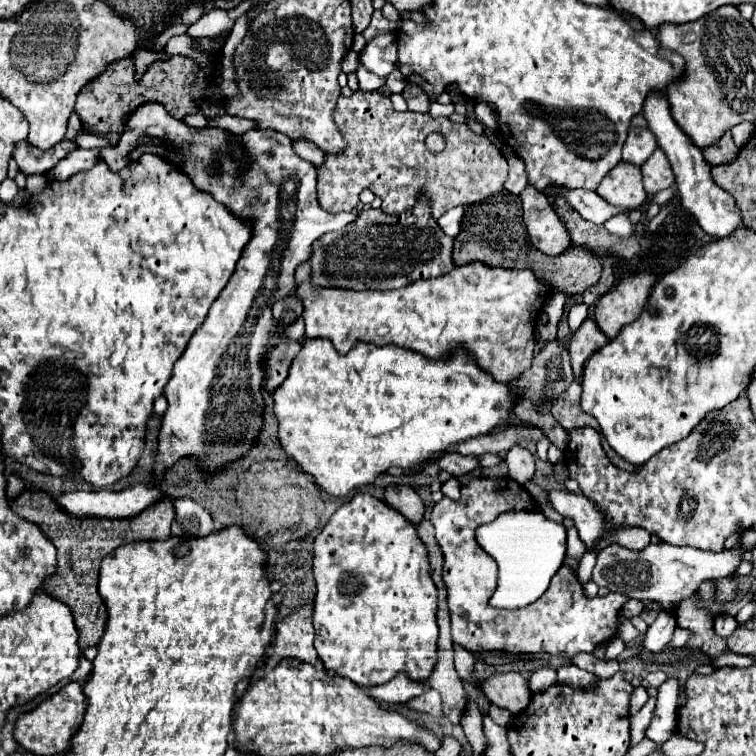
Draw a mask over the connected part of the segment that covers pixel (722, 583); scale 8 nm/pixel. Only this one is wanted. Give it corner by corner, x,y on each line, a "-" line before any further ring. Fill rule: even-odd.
724,577
724,579
718,579
718,599
720,601
730,601
734,599
736,595
736,581
732,577

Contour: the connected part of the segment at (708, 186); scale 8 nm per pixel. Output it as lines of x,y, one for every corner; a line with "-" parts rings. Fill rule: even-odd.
662,91
648,93
648,97
644,101
644,107
642,107
642,115
648,123
648,129
652,129
652,133
656,135
660,149
670,159
670,165
672,165
672,171
676,175
676,183
678,183
678,191
680,191
680,199
682,199
684,209
696,217
696,221
704,229
704,233
708,233
712,237
726,237
736,227
742,227
742,217
740,217
740,211
734,203
734,197
730,193
726,193
724,189
720,189
718,185
714,185
712,173
710,173
712,167
704,161
702,149
696,149
696,145
692,145
688,141
688,135
672,121
670,105
668,105
668,99

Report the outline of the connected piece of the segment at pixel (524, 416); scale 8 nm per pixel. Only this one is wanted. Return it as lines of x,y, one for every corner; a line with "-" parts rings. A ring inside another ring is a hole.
556,339
546,341
544,347
542,347
542,351
534,357
532,367
530,367
528,371
524,371
524,373
516,379
516,387
518,387
520,393
522,393
522,399
520,399
518,405
514,407
516,417
518,417
522,423
540,427
540,429
546,433
546,437
550,439
550,443
554,443
558,449
564,449
564,447
566,447
566,443
568,443
568,431
556,423
556,419
550,415
550,407
552,407
552,401
554,401
564,389
568,389
568,385
570,385
572,381
574,381
574,371
572,371
572,367
570,367
570,353
568,353
566,347
560,345

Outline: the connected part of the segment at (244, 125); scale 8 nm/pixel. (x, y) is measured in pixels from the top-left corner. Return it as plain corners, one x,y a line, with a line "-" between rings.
232,115
216,117
216,119
208,121
208,125
230,129
230,131
232,131
232,133
236,133
236,135
242,135
242,133
246,133
246,131
254,129
254,123
252,123
252,121
248,121
248,119
238,119
238,117
232,117

